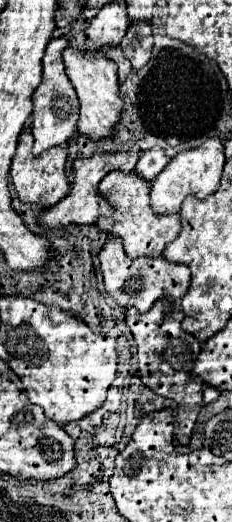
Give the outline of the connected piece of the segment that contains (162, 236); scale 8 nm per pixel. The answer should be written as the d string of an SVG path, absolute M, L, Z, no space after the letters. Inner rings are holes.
M121 170L109 172L99 184L99 192L109 200L109 204L115 206L115 212L110 217L100 217L97 226L107 234L119 236L123 240L123 248L129 254L129 258L161 256L165 246L173 238L179 236L181 214L179 212L177 214L157 214L149 204L151 182L141 178L137 172L121 172Z

